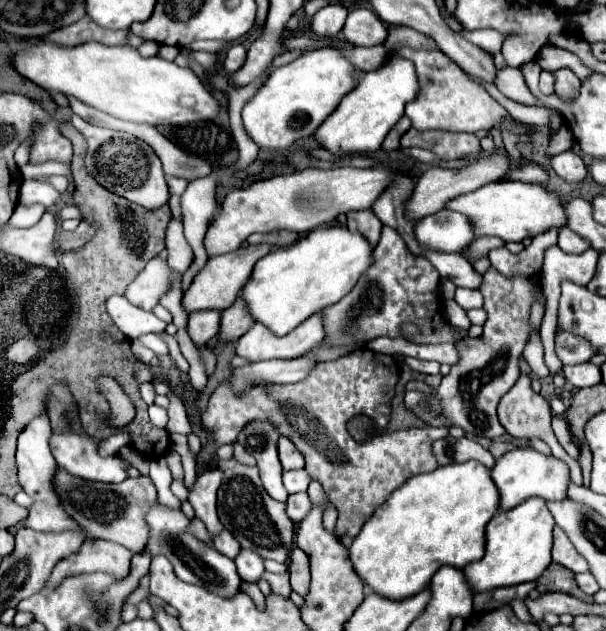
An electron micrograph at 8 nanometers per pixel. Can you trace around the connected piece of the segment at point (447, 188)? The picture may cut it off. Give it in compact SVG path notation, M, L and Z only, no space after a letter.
M494 150L492 154L484 154L478 160L470 162L470 166L464 168L440 168L440 166L432 166L428 168L416 182L414 192L412 192L412 200L408 200L408 218L420 220L424 216L436 214L438 210L442 210L446 206L446 202L454 200L456 196L462 196L466 192L474 192L484 184L496 182L500 180L512 166L512 160L508 154Z

